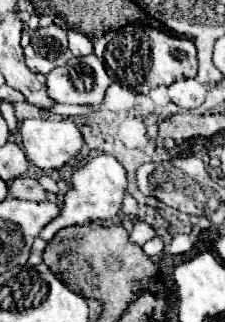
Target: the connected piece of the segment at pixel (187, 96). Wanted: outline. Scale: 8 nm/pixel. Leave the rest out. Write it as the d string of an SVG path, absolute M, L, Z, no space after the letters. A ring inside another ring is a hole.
M182 79L182 81L176 81L168 87L168 95L178 107L194 109L204 103L206 89L196 79Z

